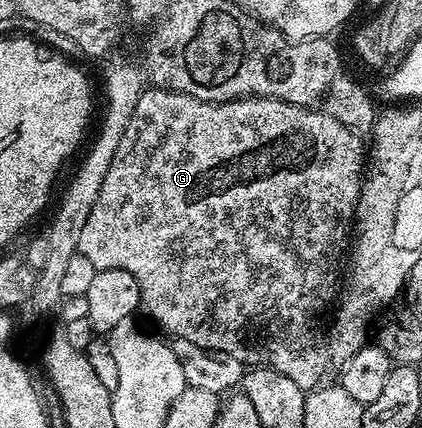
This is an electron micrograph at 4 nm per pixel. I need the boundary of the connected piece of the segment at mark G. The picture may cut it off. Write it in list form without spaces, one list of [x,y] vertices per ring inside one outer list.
[[[152,86],[144,90],[125,133],[121,133],[117,153],[113,153],[113,161],[109,161],[109,173],[105,173],[105,181],[101,181],[101,193],[97,193],[93,213],[89,213],[85,229],[81,229],[78,254],[89,257],[96,271],[125,269],[133,273],[133,277],[137,277],[142,310],[147,310],[148,317],[157,326],[164,327],[171,337],[230,353],[247,367],[277,369],[277,373],[285,373],[285,377],[290,377],[306,393],[324,382],[323,374],[329,364],[329,331],[325,323],[323,327],[323,318],[326,315],[328,318],[341,291],[339,270],[345,267],[349,236],[356,222],[355,210],[363,194],[364,178],[364,140],[324,111],[298,107],[296,103],[270,97],[244,97],[230,99],[228,103],[210,103],[180,91]]]

